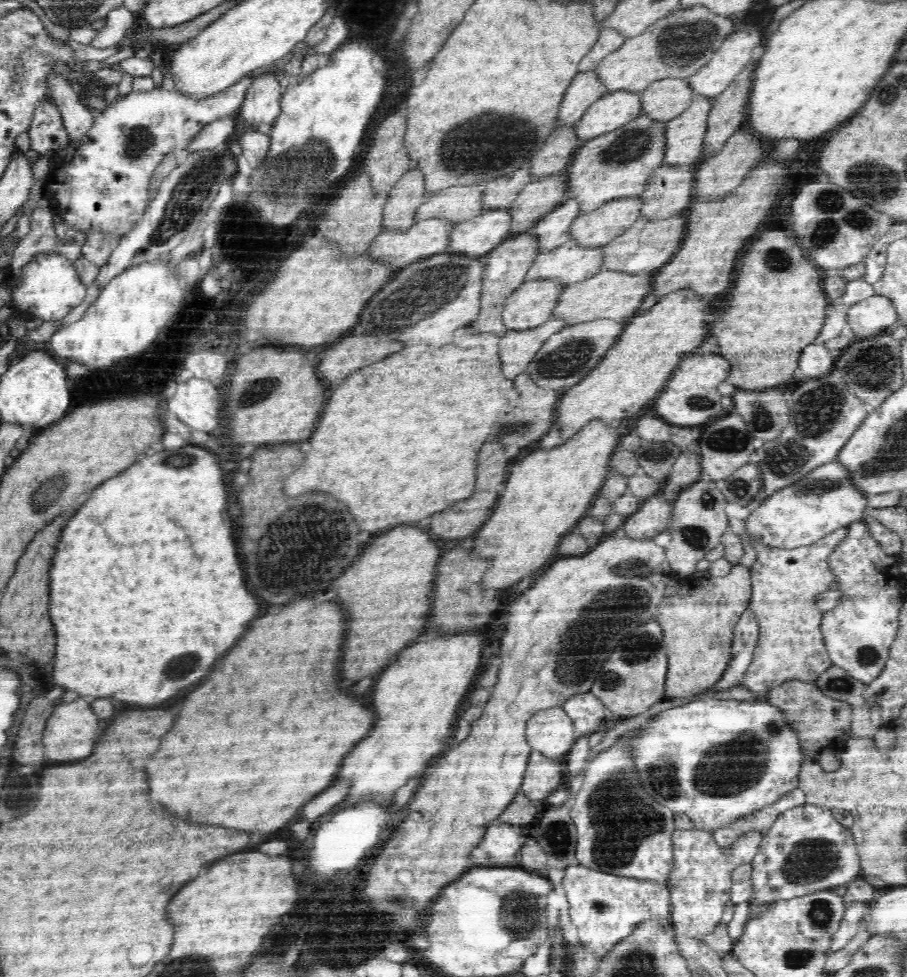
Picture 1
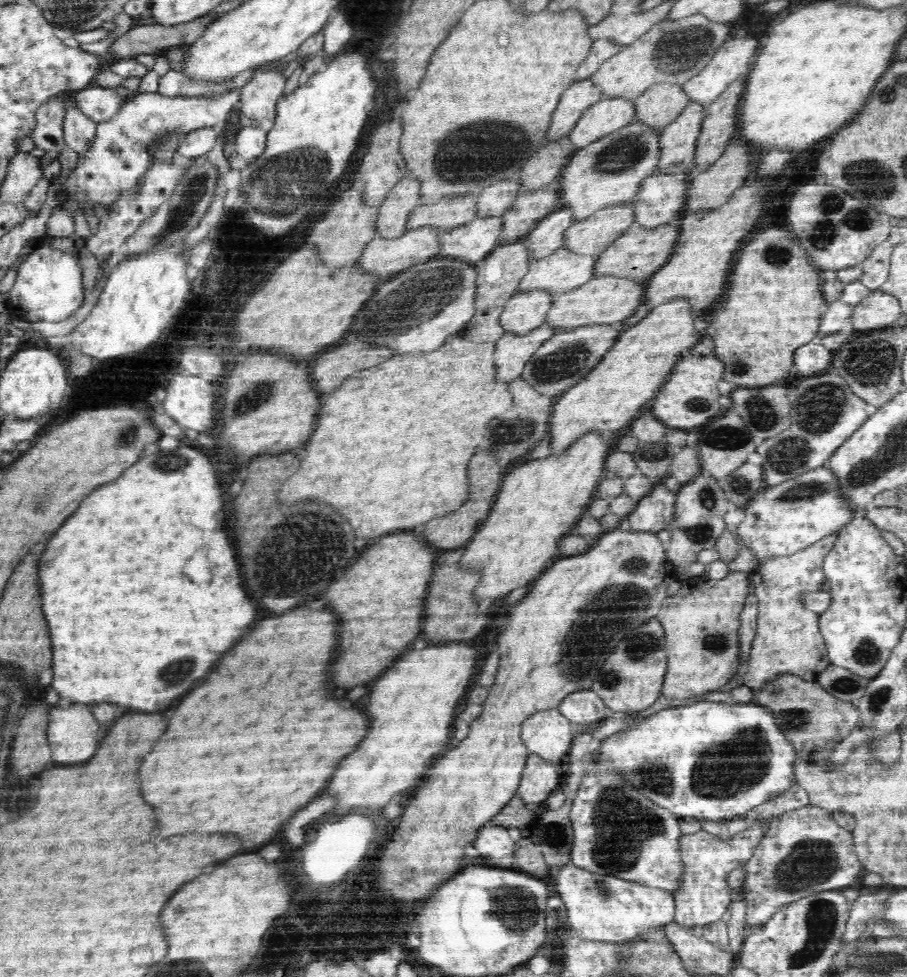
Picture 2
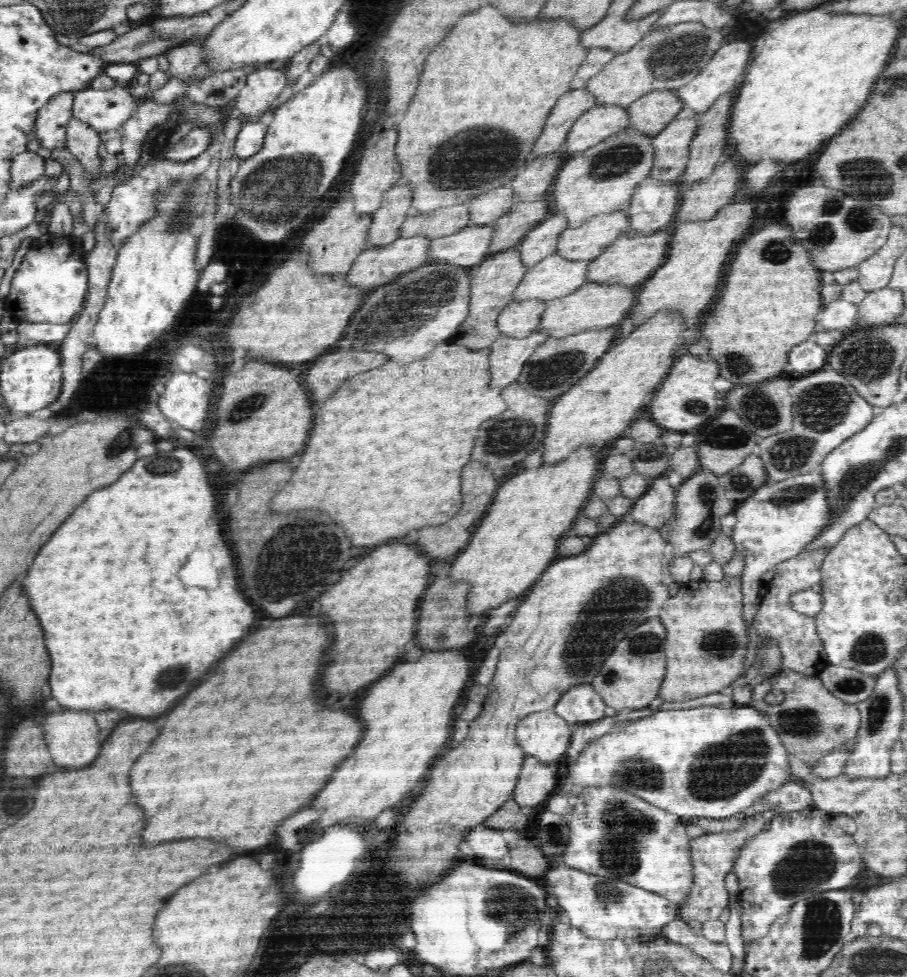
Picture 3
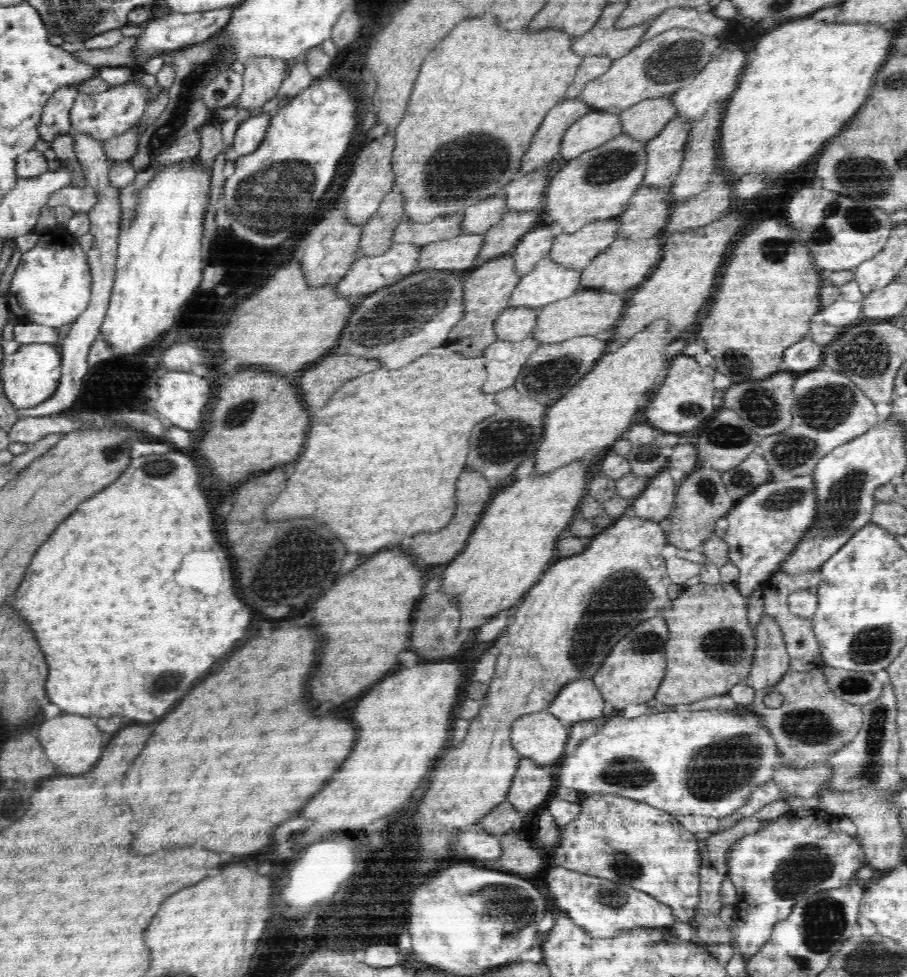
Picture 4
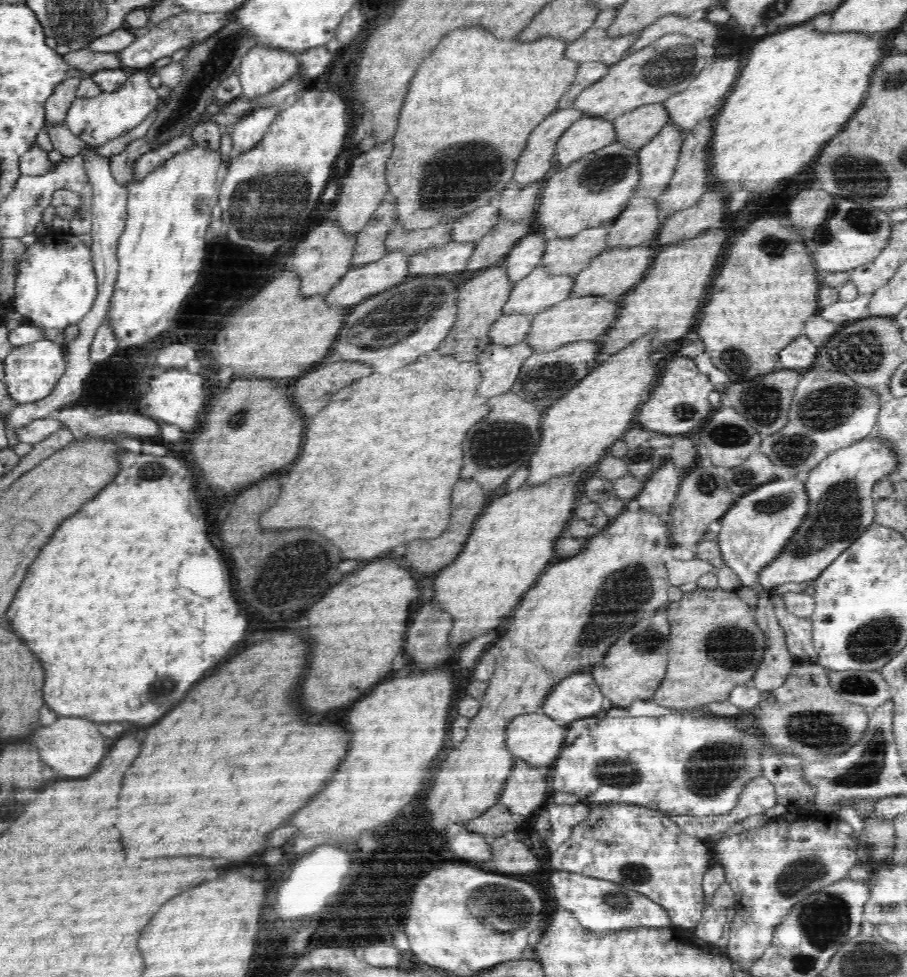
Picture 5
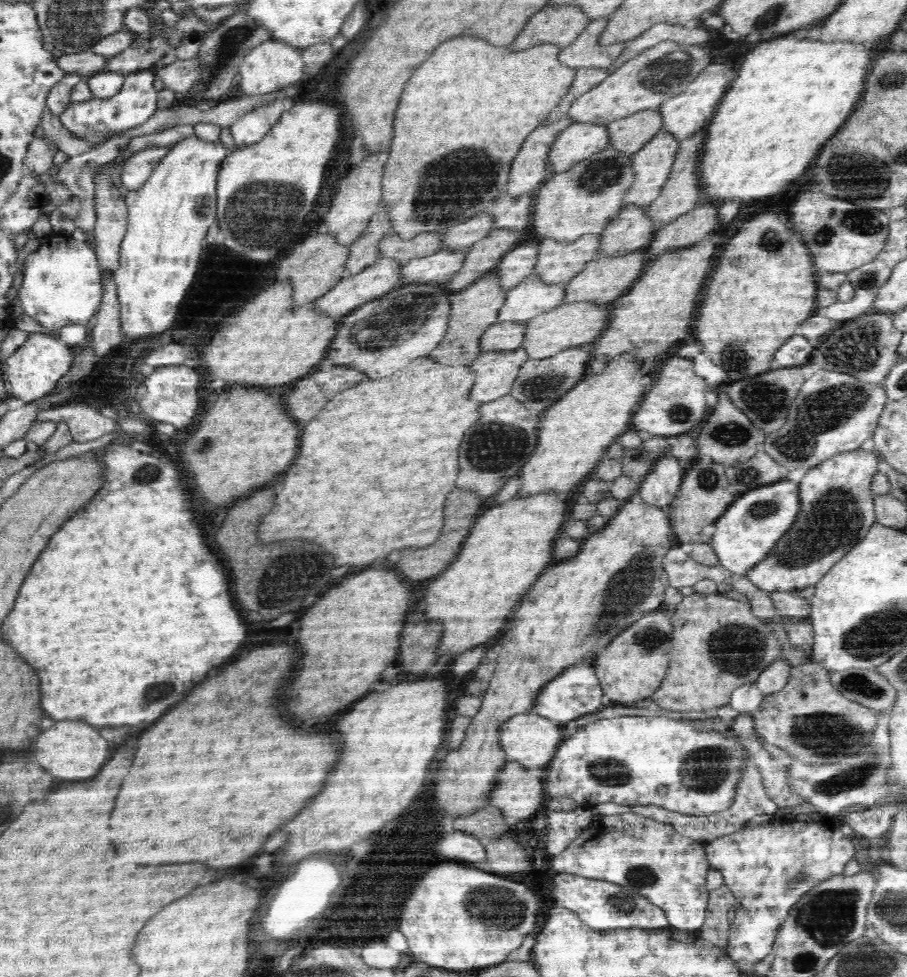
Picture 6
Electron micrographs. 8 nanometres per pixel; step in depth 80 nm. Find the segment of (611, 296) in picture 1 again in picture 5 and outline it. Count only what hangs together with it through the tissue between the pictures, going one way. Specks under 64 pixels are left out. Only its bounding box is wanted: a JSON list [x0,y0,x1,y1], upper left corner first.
[523,296,619,354]

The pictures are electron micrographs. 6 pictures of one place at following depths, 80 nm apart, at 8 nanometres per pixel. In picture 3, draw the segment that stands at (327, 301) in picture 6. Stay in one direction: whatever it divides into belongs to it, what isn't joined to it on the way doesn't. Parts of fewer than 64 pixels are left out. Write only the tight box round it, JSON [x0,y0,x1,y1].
[345,235,429,291]

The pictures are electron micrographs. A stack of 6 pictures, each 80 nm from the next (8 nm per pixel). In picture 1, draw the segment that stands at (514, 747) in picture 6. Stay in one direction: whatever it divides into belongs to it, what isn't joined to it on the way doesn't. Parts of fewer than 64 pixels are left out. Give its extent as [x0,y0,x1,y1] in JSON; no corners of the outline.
[525,707,577,759]

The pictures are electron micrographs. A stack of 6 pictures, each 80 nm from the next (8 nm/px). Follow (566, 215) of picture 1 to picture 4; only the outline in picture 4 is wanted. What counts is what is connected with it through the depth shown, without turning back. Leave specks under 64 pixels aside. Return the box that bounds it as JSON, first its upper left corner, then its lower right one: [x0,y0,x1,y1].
[513,223,556,278]

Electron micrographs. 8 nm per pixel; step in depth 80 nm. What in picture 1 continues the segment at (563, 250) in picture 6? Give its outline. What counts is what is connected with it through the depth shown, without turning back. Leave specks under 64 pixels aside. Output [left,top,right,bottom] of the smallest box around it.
[570,195,641,248]

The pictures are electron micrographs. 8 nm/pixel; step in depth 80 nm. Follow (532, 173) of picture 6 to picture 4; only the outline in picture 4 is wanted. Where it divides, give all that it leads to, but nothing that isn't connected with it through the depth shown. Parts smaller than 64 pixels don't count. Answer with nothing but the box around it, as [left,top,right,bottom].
[519,97,591,176]

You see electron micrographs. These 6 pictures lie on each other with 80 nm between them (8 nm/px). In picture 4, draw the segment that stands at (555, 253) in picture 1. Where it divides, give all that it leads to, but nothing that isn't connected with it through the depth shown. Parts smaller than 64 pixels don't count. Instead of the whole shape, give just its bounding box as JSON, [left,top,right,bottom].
[509,256,582,308]

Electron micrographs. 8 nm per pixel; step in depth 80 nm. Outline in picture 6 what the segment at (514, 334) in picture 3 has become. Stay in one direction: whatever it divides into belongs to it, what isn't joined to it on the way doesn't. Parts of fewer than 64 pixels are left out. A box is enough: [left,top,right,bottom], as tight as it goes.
[479,322,526,352]

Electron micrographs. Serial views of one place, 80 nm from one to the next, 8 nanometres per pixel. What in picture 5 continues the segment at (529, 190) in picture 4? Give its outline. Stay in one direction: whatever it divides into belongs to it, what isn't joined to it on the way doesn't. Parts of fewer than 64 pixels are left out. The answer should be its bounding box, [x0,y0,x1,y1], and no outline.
[497,180,544,222]

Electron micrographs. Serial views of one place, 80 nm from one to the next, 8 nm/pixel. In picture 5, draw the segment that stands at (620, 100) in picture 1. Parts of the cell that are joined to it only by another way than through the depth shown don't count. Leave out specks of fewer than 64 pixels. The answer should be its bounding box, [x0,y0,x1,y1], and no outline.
[553,116,616,169]

